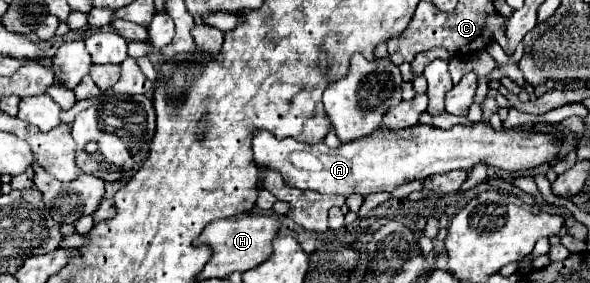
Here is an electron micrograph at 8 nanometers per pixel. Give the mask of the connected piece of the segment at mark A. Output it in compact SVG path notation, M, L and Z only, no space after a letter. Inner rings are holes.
M483 122L473 126L457 124L449 130L421 124L407 130L377 128L359 140L341 144L339 148L329 148L325 142L297 142L295 138L279 140L267 130L257 130L253 134L253 158L259 168L279 172L283 180L293 188L343 196L393 192L405 182L423 180L459 168L473 168L483 160L489 166L497 166L509 172L521 172L551 162L557 154L559 144L551 134L535 134L521 128L495 132L489 124Z

